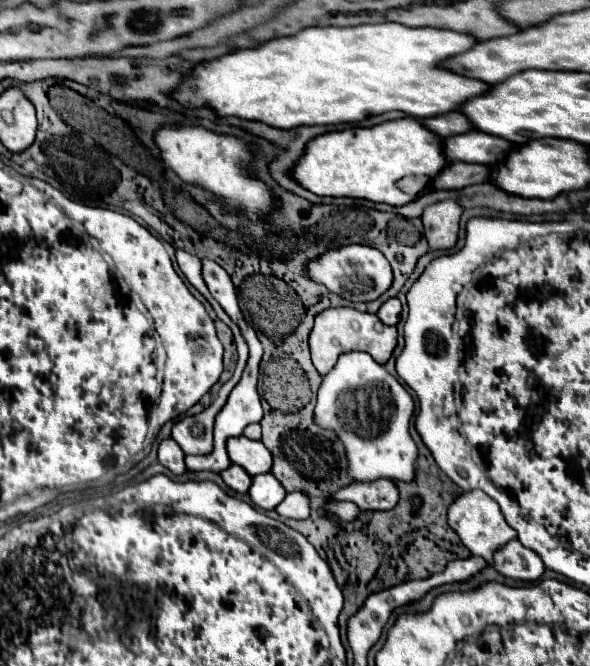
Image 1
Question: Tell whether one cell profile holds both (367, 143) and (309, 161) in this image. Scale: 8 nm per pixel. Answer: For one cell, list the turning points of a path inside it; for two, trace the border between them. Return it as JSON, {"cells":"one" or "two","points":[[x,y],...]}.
{"cells":"one","points":[[363,145],[360,152],[329,168]]}

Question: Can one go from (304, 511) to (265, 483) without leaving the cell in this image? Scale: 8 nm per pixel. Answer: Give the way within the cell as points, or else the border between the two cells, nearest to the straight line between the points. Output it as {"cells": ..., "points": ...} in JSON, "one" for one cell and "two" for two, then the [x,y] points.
{"cells":"two","points":[[274,513],[276,506],[278,506],[278,504],[280,504],[280,502],[284,500],[287,493]]}

